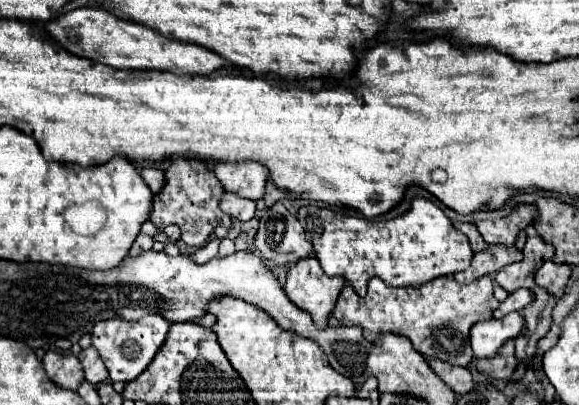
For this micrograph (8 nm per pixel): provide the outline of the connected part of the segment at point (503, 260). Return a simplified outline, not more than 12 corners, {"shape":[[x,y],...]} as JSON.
{"shape":[[488,245],[474,253],[470,267],[458,271],[458,283],[494,275],[522,259],[514,245]]}

